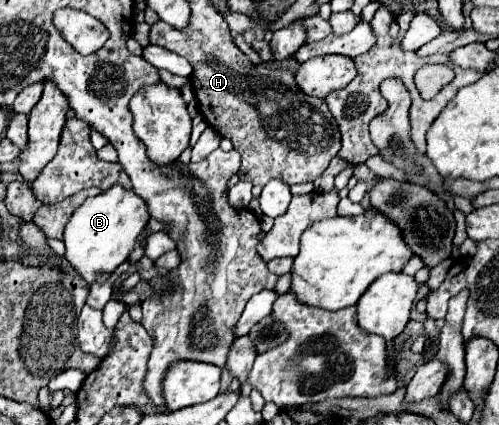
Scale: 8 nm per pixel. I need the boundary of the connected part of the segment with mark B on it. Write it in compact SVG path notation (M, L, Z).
M112 186L94 198L86 198L82 206L74 210L64 228L64 258L86 282L94 282L96 276L114 272L122 262L126 262L148 220L150 216L140 196L122 186Z

